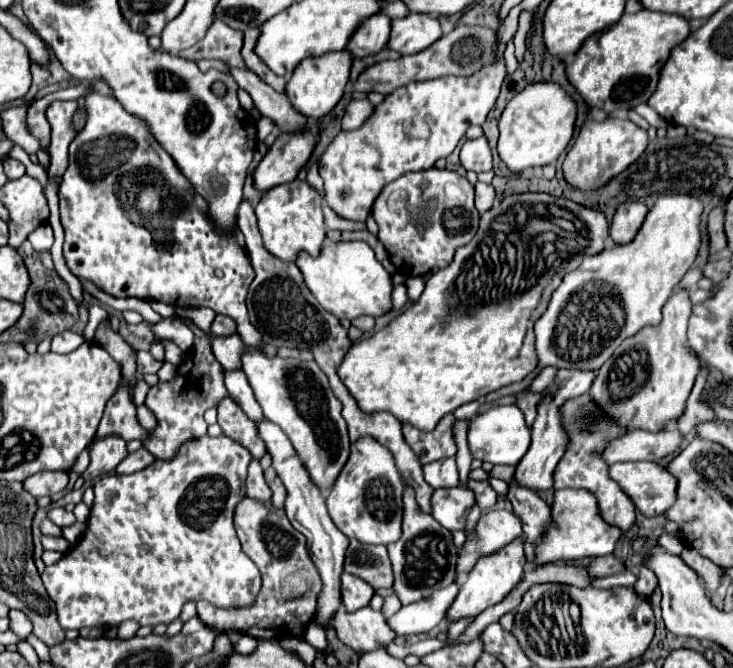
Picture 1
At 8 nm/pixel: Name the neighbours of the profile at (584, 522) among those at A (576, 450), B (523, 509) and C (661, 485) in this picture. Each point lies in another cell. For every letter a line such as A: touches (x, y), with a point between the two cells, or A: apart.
A: touches (596, 504)
B: touches (548, 527)
C: apart

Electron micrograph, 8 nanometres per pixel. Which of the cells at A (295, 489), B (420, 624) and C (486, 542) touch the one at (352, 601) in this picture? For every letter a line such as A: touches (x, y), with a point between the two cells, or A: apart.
A: touches (340, 589)
B: apart
C: apart

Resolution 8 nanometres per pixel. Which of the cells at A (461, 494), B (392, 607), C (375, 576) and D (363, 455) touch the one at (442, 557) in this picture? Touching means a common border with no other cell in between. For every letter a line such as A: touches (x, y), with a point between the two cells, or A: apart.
A: touches (439, 523)
B: touches (398, 599)
C: touches (391, 565)
D: touches (402, 517)

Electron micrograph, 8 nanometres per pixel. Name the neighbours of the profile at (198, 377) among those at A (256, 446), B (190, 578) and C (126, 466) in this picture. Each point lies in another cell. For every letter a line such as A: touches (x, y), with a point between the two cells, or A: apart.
A: touches (219, 401)
B: touches (180, 445)
C: touches (148, 451)

